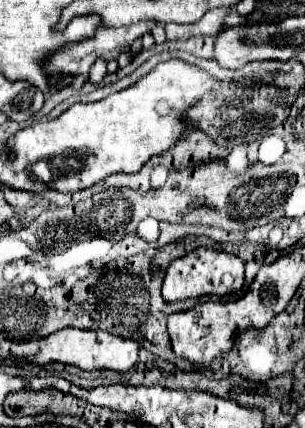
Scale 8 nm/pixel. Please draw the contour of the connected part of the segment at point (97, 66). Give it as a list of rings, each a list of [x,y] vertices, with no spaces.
[[[97,59],[89,71],[89,81],[91,83],[99,83],[103,77],[107,75],[107,63],[102,59]]]

